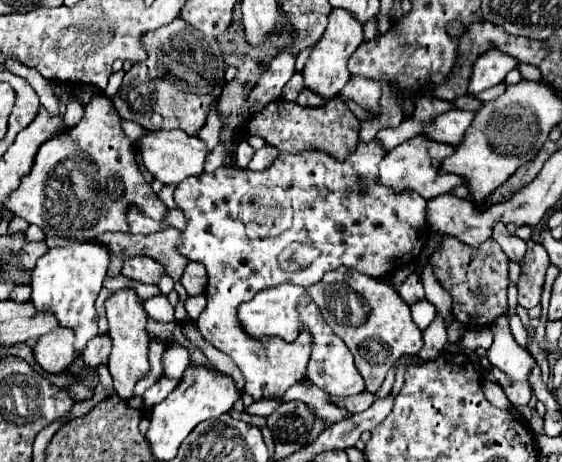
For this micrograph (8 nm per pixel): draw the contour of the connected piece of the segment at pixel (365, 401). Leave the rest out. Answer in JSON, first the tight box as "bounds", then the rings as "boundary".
{"bounds":[328,393,374,413],"boundary":[[[358,393],[358,395],[350,395],[350,397],[336,397],[336,395],[328,395],[330,403],[346,409],[348,413],[360,413],[366,411],[372,403],[374,403],[374,395],[372,393]]]}

